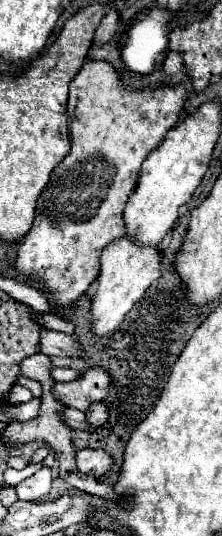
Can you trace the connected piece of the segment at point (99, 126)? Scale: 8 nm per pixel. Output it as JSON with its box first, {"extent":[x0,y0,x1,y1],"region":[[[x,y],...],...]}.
{"extent":[16,60,186,306],"region":[[[88,60],[82,70],[70,82],[68,98],[68,134],[70,134],[70,152],[54,168],[50,184],[38,198],[34,226],[24,236],[16,270],[20,276],[38,280],[46,286],[46,292],[52,294],[54,302],[64,306],[76,302],[88,286],[96,280],[100,268],[100,252],[126,234],[124,228],[124,204],[138,184],[138,174],[144,158],[160,146],[168,130],[176,126],[180,112],[184,110],[186,90],[182,86],[160,86],[156,90],[130,90],[122,86],[116,70],[108,62]]]}

